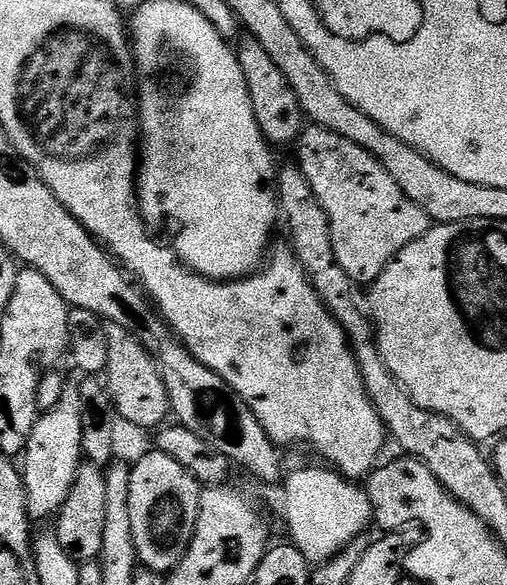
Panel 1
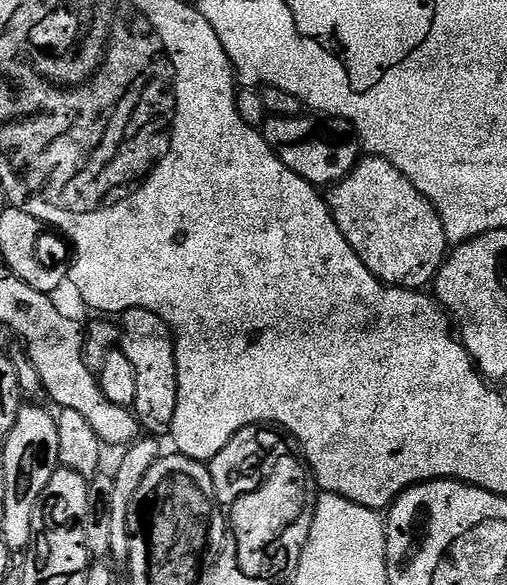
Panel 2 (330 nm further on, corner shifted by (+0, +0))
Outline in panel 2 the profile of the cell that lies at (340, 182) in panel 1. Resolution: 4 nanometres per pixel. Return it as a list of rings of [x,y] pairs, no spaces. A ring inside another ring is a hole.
[[[365,155],[356,169],[345,180],[331,185],[326,192],[328,212],[334,218],[342,238],[358,254],[358,258],[374,274],[376,279],[389,288],[424,290],[435,281],[437,272],[444,265],[450,251],[450,241],[434,206],[390,162],[377,156]]]

